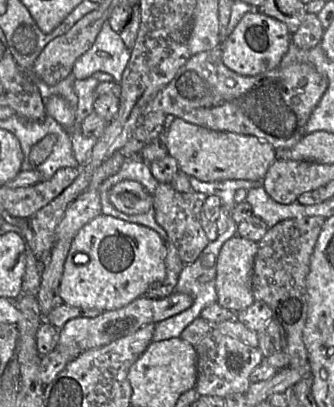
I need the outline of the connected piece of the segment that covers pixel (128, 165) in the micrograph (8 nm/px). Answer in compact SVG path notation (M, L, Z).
M137 155L125 159L120 169L102 182L100 189L106 190L107 187L126 179L140 182L152 196L159 184L151 172L150 163L145 162Z

